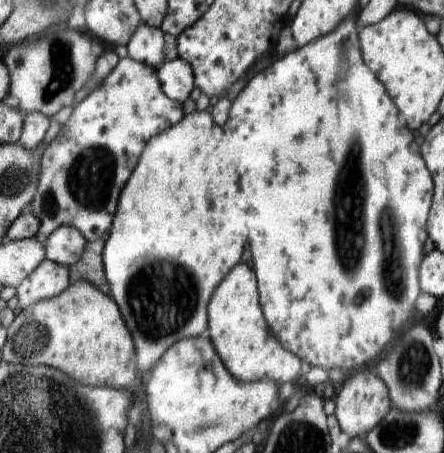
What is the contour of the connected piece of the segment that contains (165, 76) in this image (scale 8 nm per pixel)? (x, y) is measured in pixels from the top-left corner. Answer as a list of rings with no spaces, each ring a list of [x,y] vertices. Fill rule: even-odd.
[[[179,57],[175,60],[165,60],[161,68],[156,69],[157,78],[164,94],[174,101],[183,102],[196,95],[195,74],[187,62]]]

